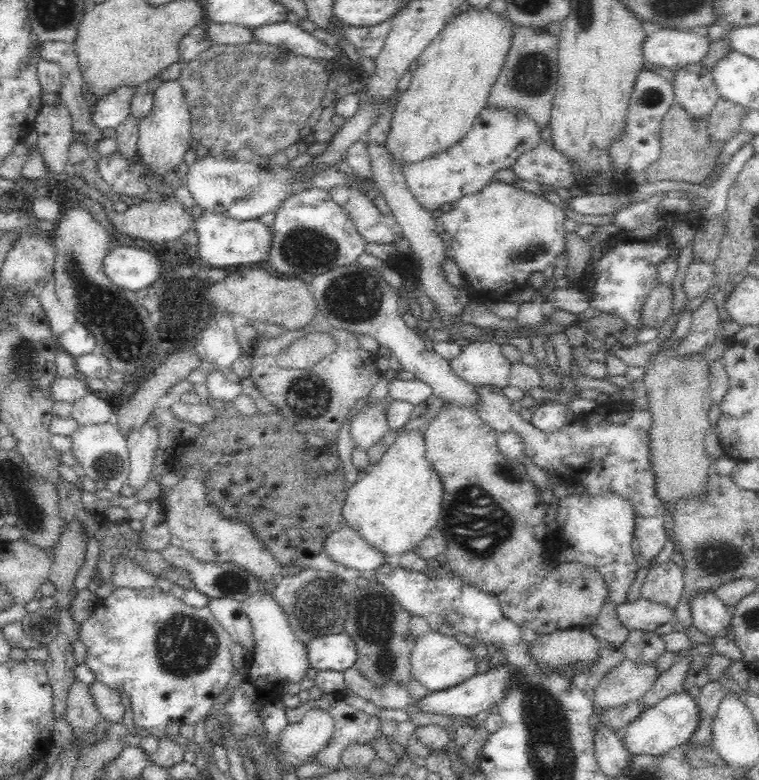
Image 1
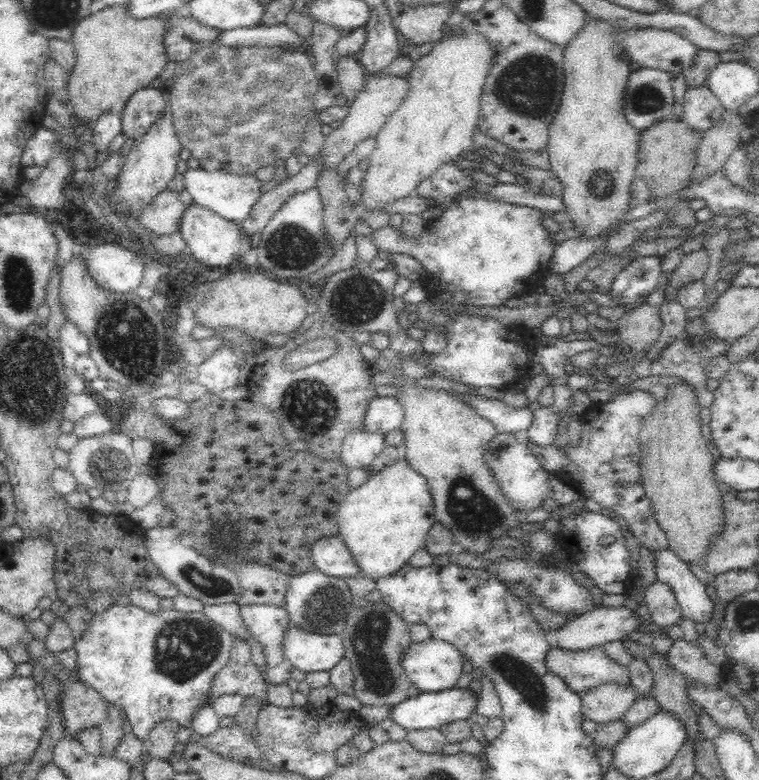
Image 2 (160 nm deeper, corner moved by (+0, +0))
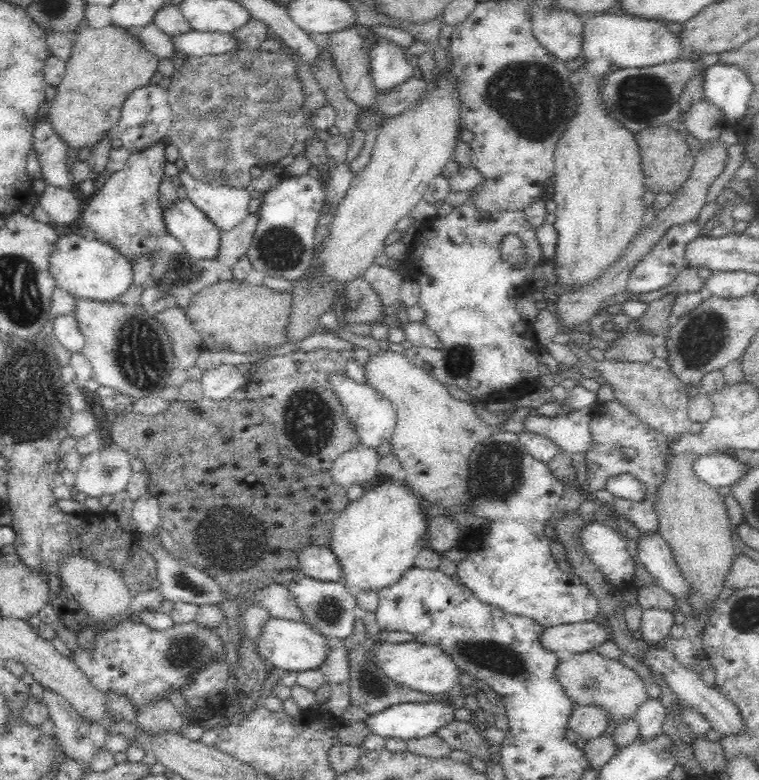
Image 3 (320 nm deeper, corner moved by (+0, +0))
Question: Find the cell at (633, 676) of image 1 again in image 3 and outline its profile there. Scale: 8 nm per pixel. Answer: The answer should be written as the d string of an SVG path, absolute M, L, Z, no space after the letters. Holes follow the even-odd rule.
M575 705L566 725L576 732L579 738L589 741L604 734L607 724L606 711L592 705Z

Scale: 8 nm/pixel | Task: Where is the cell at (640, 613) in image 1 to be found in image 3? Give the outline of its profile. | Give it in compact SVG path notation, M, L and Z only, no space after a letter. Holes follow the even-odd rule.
M596 622L562 624L546 628L540 635L540 645L556 654L559 662L566 662L576 653L592 651L595 646L608 641L611 631Z

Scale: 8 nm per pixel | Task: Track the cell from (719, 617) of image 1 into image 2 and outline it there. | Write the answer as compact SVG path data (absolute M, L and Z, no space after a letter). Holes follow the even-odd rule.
M658 548L652 550L652 570L656 573L656 581L670 587L676 602L680 605L682 615L690 618L693 623L702 622L706 625L712 616L715 602L708 597L706 586L694 577L688 564L680 560L670 548Z

